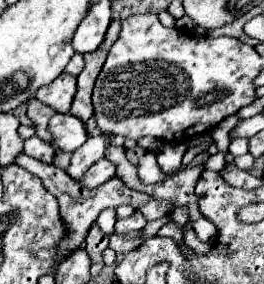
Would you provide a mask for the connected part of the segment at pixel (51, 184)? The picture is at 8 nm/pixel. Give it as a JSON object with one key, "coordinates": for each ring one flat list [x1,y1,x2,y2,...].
{"coordinates":[[24,153,18,155,18,165,24,167,26,171,38,175,42,179,44,187,60,203,60,213,62,213,62,221,64,221,64,227,66,227,66,235,64,235,64,241,58,243,58,261,62,261,66,255,70,255,70,253,74,253,76,249,82,247,90,225,96,221,96,217,100,215,102,209,118,207,118,205,131,205,134,209,139,210,142,207,142,203,147,203,148,199,150,199,150,196,146,195,146,193,124,187,124,183,118,177,112,177,110,181,106,181,104,185,100,185,96,189,86,189,80,183,76,183,74,179,70,179,70,175,66,175,66,171,62,171,62,169,58,169,54,165,46,165,42,161,36,161,36,159,32,159,32,157,24,155]]}

